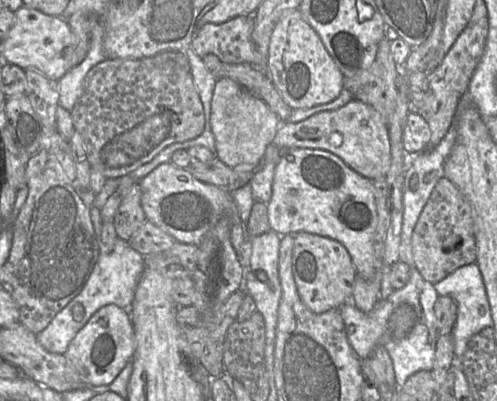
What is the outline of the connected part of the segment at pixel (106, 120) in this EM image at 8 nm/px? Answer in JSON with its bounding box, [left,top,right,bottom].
[70,52,205,178]

